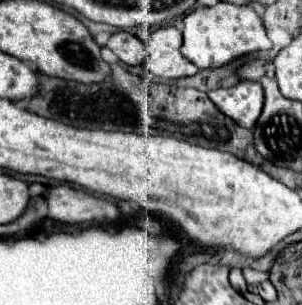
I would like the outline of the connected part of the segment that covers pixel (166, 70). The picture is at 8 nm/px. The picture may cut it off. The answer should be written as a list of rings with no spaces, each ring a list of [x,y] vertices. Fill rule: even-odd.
[[[163,26],[155,30],[147,42],[149,58],[145,66],[149,68],[149,72],[169,80],[197,74],[195,64],[185,60],[185,56],[181,54],[181,44],[183,34],[177,26]]]

